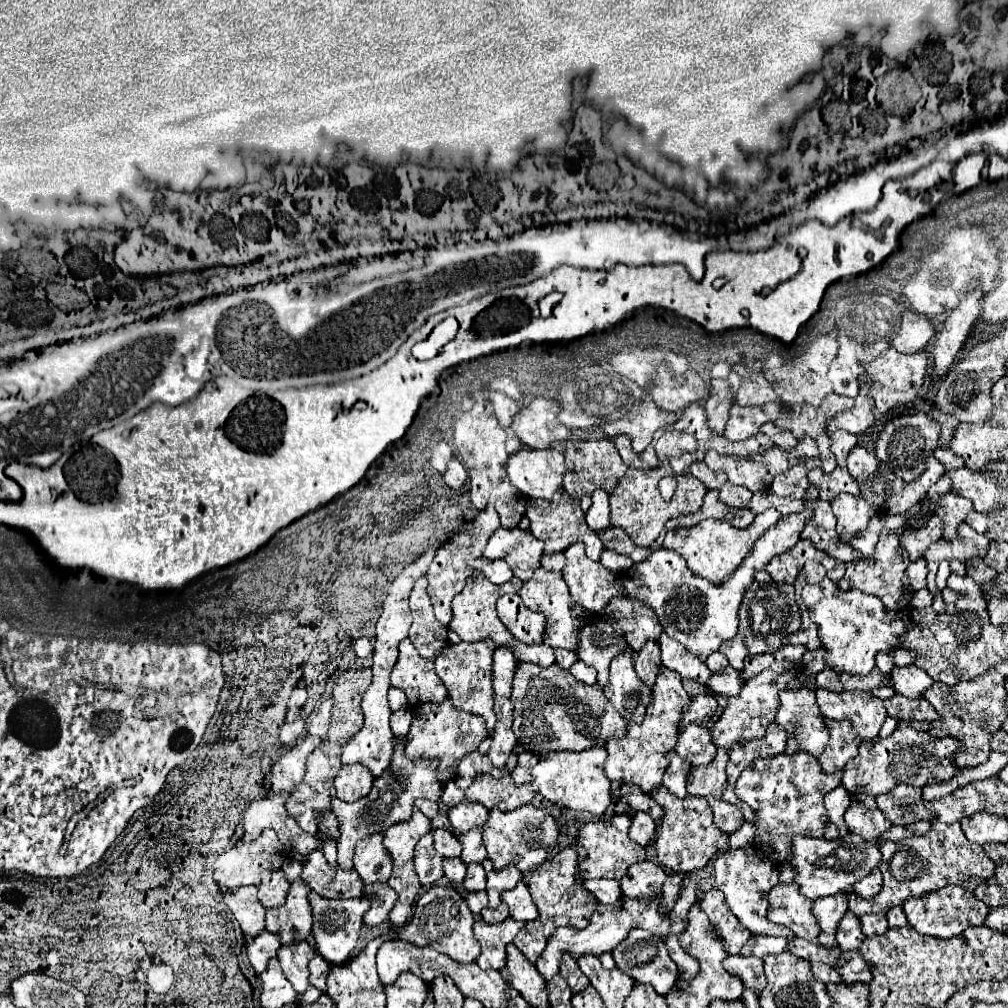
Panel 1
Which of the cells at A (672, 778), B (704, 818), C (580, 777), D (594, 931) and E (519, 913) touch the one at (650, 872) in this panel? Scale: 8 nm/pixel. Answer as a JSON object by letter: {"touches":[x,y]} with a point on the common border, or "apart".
{"A":"apart","B":{"touches":[659,865]},"C":"apart","D":{"touches":[648,899]},"E":"apart"}

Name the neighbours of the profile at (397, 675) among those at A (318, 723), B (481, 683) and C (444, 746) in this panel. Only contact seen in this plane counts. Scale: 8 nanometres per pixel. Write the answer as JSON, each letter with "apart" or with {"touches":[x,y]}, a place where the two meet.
{"A":"apart","B":{"touches":[440,678]},"C":{"touches":[430,701]}}

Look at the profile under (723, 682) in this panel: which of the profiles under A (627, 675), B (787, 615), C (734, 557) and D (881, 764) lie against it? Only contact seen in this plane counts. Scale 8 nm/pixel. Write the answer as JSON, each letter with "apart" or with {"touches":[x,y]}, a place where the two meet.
{"A":"apart","B":{"touches":[735,668]},"C":"apart","D":"apart"}

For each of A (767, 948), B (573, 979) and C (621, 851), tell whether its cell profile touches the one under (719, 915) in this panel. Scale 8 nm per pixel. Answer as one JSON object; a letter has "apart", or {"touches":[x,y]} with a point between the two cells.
{"A":{"touches":[744,943]},"B":"apart","C":"apart"}

